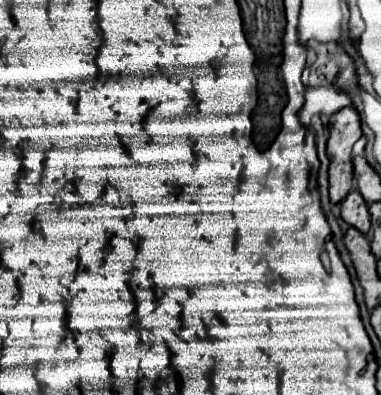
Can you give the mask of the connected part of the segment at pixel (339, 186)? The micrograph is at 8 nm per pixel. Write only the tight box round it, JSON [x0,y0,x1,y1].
[328,106,362,202]

